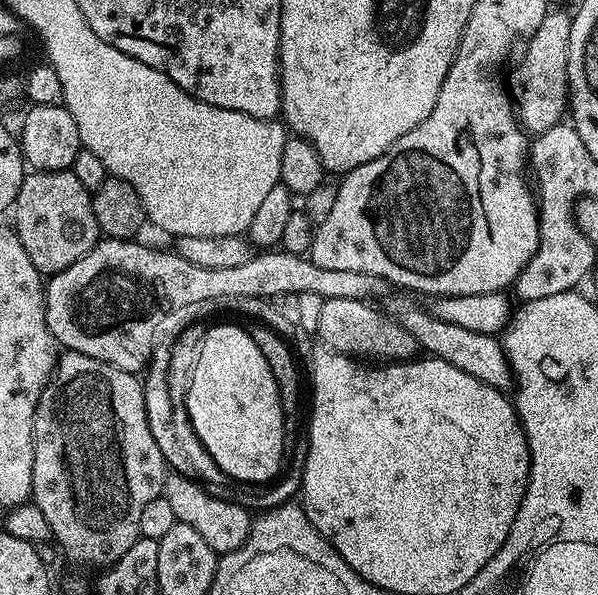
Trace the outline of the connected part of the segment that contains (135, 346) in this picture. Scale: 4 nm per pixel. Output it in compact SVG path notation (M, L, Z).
M100 238L95 247L89 253L85 253L85 257L81 257L81 261L77 261L73 265L69 265L69 269L65 269L61 273L50 276L45 283L45 321L49 325L49 333L53 333L56 344L60 348L68 351L76 351L77 353L85 353L85 357L93 357L102 363L113 365L122 371L139 373L146 368L150 361L150 345L152 342L152 330L161 322L161 317L165 317L165 313L173 313L173 309L181 309L181 305L189 305L194 303L202 305L202 303L211 303L214 299L269 299L274 300L276 296L281 294L293 294L299 296L301 293L308 291L309 293L317 293L317 297L322 299L353 299L356 301L367 301L372 297L370 295L383 295L389 290L389 284L386 279L377 277L373 273L357 273L353 269L321 269L321 265L317 265L310 257L303 255L294 255L282 249L263 249L258 253L252 254L249 261L245 261L245 265L236 265L230 269L201 269L201 265L192 265L191 262L185 261L185 257L176 255L174 250L158 251L155 247L146 247L140 241L132 241L130 239L109 239Z

